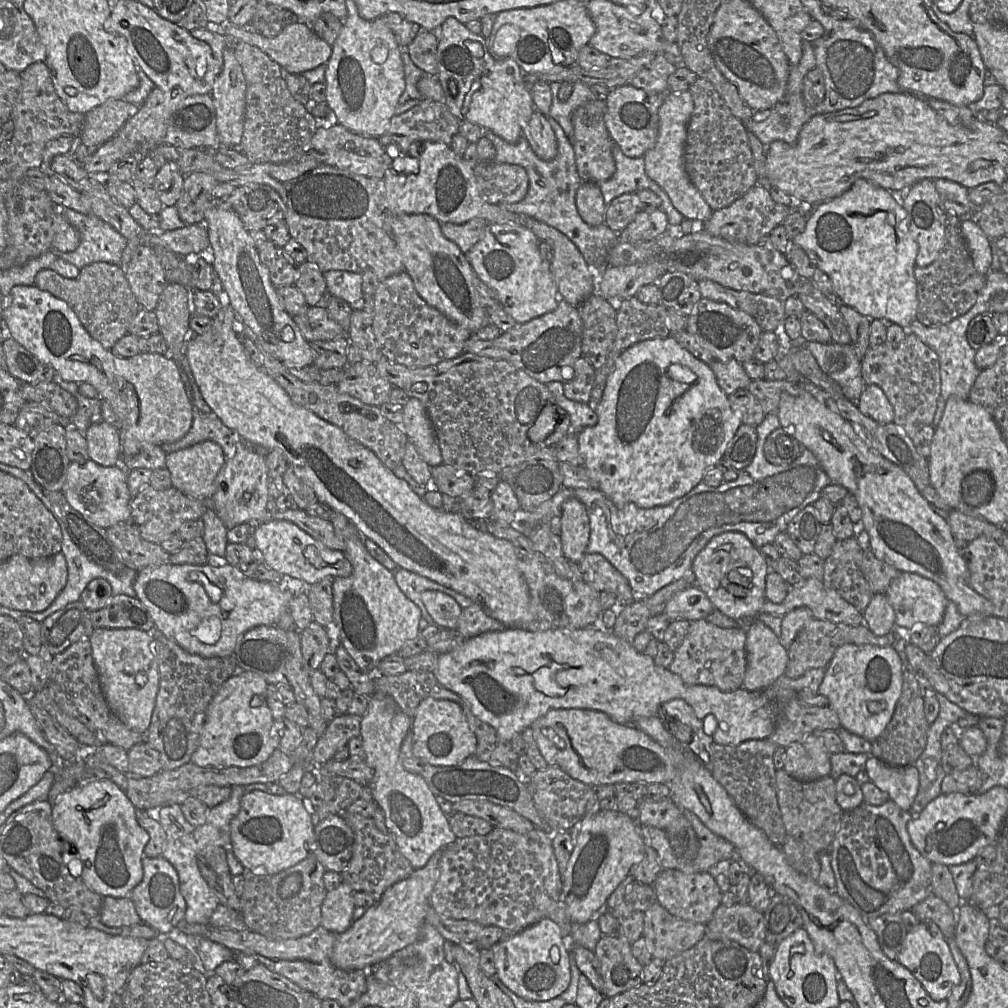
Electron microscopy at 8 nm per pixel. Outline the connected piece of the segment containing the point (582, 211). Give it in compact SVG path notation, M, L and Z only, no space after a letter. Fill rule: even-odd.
M582 181L576 192L576 206L579 215L588 225L604 223L606 205L597 184Z

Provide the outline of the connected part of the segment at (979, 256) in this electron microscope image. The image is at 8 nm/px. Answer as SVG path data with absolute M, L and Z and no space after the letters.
M973 220L962 221L962 235L977 272L987 275L992 264L991 241Z

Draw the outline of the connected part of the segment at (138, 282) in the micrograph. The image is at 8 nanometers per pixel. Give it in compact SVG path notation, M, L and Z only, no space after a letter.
M138 246L125 274L141 309L155 311L167 285L164 269L155 249L151 246Z

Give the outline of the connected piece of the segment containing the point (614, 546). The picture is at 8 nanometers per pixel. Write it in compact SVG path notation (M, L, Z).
M777 413L766 414L763 421L756 426L756 452L751 463L738 471L735 480L723 482L717 487L700 482L690 492L670 504L653 508L641 508L634 503L618 506L598 489L562 487L534 511L526 512L521 509L517 525L549 523L553 517L560 516L562 505L566 500L576 498L585 505L589 517L590 536L586 553L601 554L627 579L637 597L650 597L659 589L679 579L685 579L691 585L695 585L691 569L693 560L712 537L727 531L737 531L746 535L757 548L772 544L779 533L786 531L795 515L820 498L822 489L832 483L818 459L806 448L790 464L774 465L767 461L764 454L765 441L769 434L779 427Z

